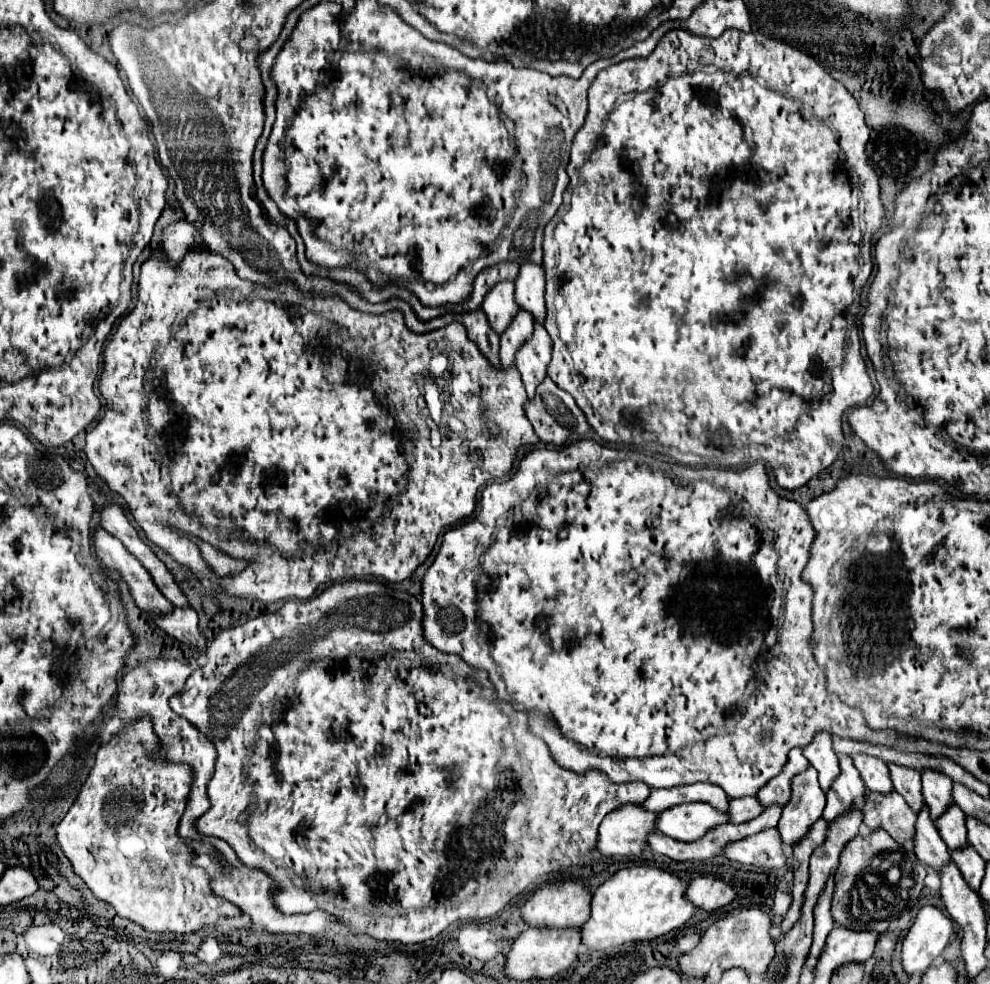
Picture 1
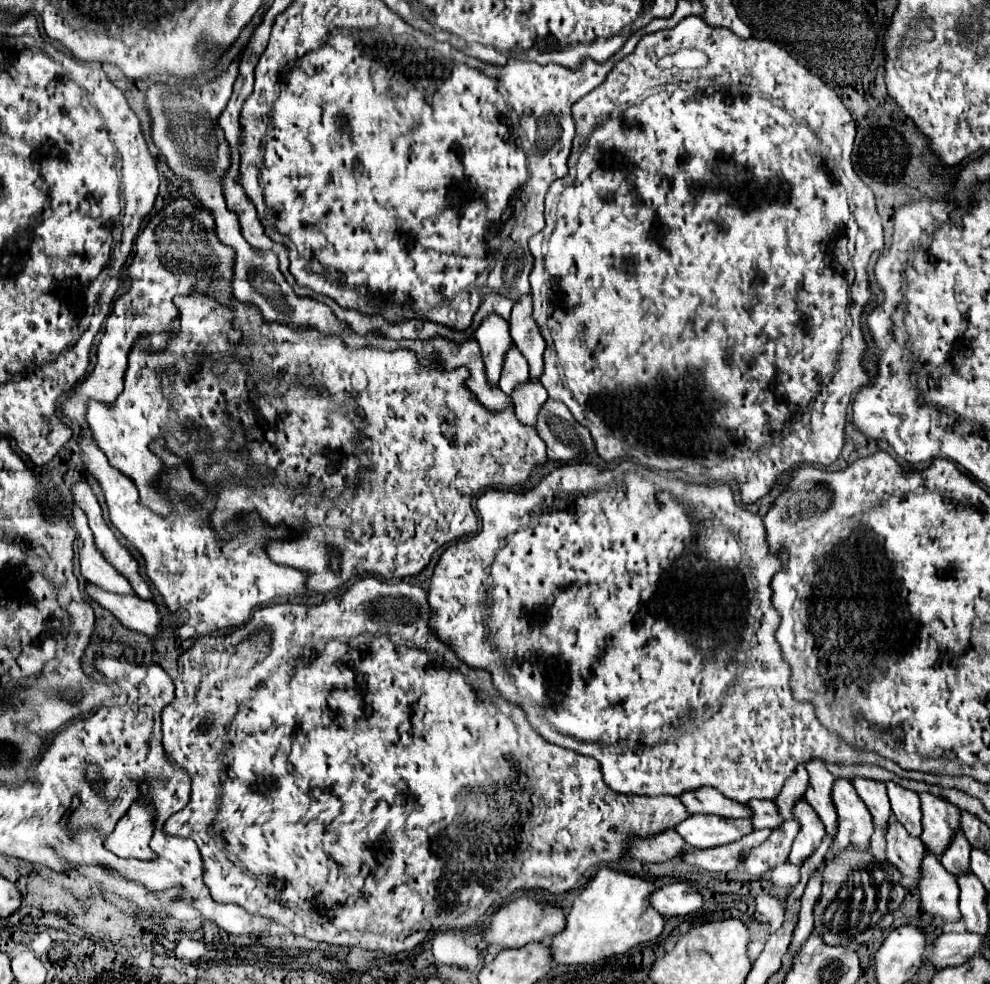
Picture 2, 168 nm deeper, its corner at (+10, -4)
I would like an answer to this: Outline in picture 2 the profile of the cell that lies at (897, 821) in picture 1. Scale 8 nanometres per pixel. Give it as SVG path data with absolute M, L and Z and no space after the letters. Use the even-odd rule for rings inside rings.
M892 817L884 833L888 843L888 863L892 863L902 877L912 877L918 885L920 879L920 861L924 859L924 845L918 837L908 835L904 827Z

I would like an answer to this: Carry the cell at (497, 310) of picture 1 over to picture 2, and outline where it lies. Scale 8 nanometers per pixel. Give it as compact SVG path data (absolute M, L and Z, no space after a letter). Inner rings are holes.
M488 315L482 321L482 325L478 327L474 337L482 349L488 383L492 383L492 387L498 387L500 371L504 365L504 355L506 355L508 347L514 345L510 331L508 331L508 323L504 319L500 319L498 315Z

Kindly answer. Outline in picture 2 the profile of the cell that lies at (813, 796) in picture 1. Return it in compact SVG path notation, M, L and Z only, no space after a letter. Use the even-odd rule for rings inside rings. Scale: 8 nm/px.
M800 799L796 803L794 819L802 825L802 829L794 839L792 853L790 853L790 863L800 867L804 863L804 859L808 859L820 847L822 837L826 835L826 831L824 831L824 825L820 823L820 819L816 817L816 813L812 811L812 807L808 807L806 799Z

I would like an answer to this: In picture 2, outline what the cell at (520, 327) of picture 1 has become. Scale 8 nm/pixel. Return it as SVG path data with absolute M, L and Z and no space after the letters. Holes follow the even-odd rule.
M512 347L506 355L504 367L502 367L502 377L500 377L500 389L506 395L512 395L512 391L516 387L520 387L520 383L528 383L528 363L524 359L524 355Z

